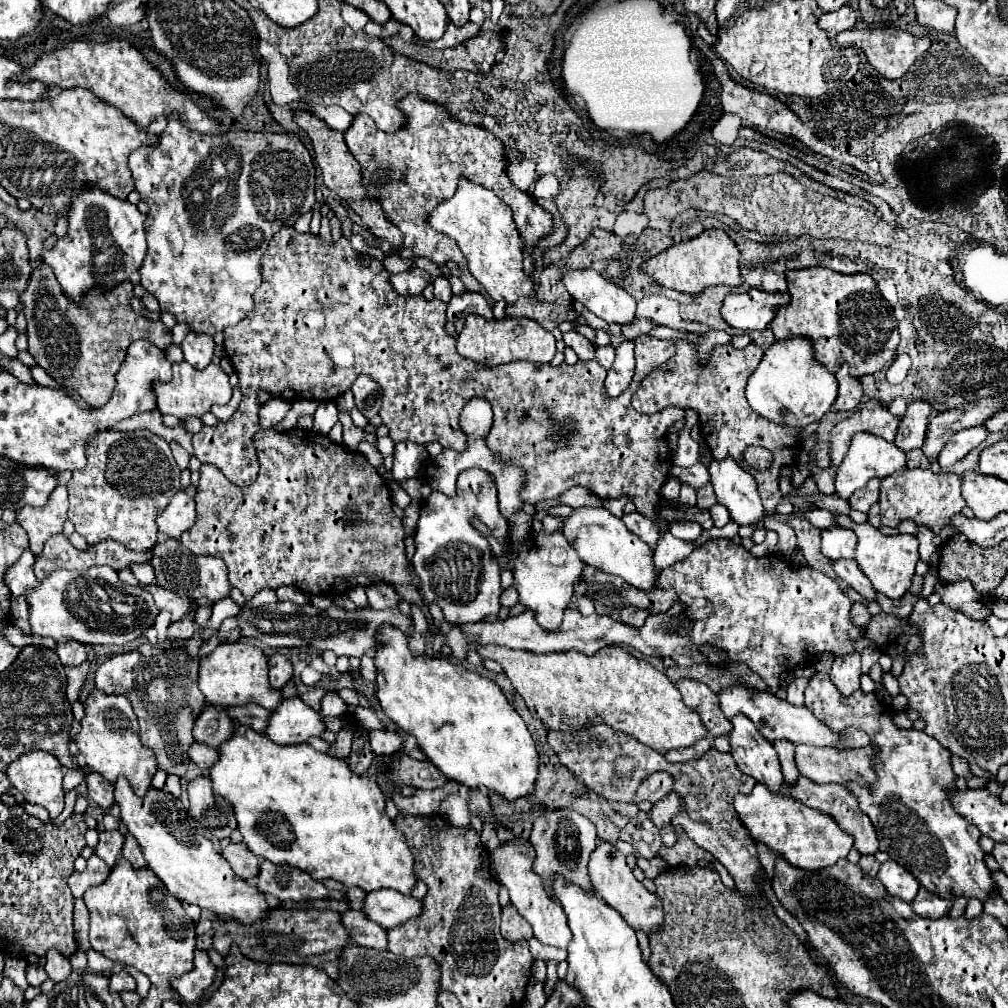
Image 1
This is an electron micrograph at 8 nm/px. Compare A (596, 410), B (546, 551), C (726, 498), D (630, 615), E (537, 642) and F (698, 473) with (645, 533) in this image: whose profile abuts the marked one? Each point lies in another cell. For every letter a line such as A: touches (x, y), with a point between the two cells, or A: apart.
A: touches (651, 519)
B: apart
C: apart
D: apart
E: apart
F: apart

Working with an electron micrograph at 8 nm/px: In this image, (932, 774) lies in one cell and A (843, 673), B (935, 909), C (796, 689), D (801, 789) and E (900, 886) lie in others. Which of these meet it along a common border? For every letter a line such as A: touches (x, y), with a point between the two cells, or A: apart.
A: touches (837, 688)
B: touches (934, 893)
C: touches (803, 692)
D: touches (867, 815)
E: touches (906, 870)

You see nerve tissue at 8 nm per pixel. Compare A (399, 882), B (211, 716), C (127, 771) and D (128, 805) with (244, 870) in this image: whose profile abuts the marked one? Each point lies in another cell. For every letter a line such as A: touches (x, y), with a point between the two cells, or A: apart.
A: touches (251, 850)
B: apart
C: apart
D: touches (233, 870)

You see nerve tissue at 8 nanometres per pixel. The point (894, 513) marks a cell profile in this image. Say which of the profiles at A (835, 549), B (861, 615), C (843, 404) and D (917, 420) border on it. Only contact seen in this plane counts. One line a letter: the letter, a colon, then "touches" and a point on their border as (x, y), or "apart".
A: apart
B: apart
C: apart
D: apart

